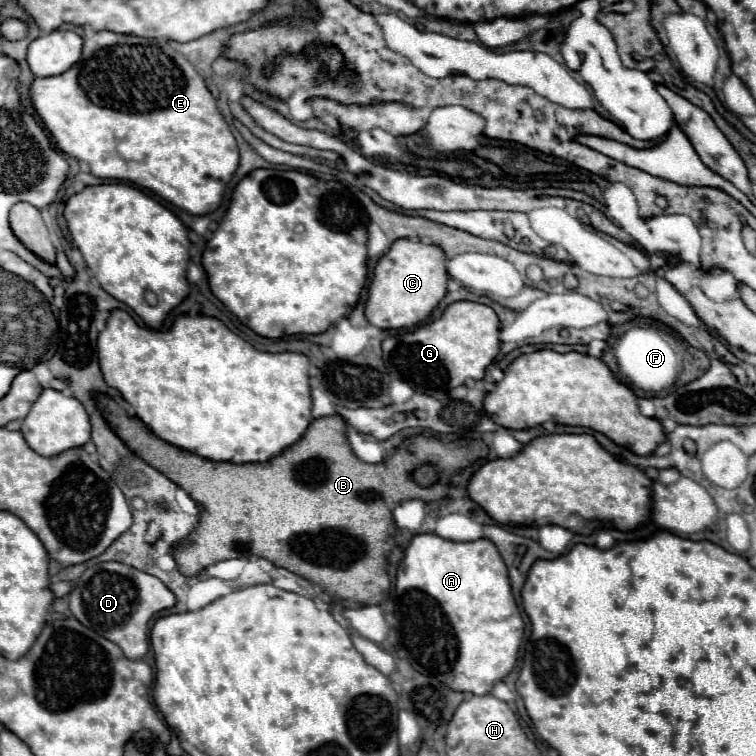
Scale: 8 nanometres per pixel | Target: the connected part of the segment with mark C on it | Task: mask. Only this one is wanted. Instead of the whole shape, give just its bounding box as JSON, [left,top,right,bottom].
[365,239,449,329]

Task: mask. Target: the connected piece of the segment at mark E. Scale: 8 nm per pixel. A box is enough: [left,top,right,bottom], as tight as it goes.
[31,31,239,215]

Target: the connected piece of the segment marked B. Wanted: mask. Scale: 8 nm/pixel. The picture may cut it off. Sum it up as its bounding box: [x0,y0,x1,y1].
[101,401,449,605]

